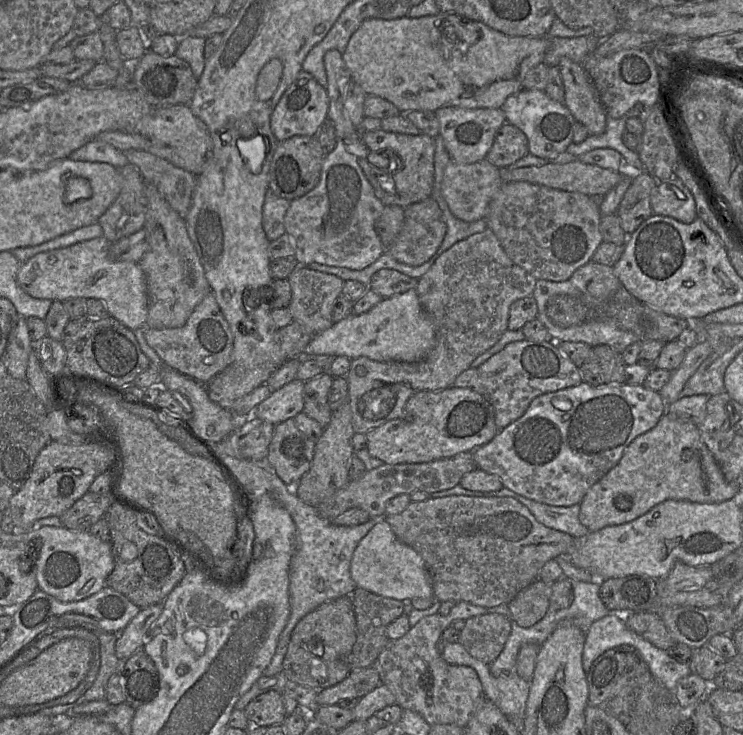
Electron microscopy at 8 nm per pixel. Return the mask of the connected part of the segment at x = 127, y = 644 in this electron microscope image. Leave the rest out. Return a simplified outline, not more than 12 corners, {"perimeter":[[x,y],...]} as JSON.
{"perimeter":[[163,604],[143,608],[118,634],[115,652],[126,660],[151,635]]}

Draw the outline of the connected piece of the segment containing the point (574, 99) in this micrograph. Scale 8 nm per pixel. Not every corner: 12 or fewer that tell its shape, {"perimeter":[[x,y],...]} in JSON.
{"perimeter":[[562,57],[565,106],[590,135],[607,114],[582,64]]}

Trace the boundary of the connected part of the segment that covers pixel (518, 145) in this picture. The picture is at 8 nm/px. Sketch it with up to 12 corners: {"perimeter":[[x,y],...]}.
{"perimeter":[[505,122],[486,160],[508,167],[529,153],[526,135]]}

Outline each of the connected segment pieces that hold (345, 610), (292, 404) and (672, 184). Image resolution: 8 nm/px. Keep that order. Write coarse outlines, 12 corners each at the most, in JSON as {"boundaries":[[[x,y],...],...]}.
{"boundaries":[[[350,596],[295,626],[283,660],[289,682],[316,691],[350,673]],[[304,382],[272,391],[253,415],[273,425],[304,408]],[[677,177],[658,181],[656,215],[685,224],[697,218],[694,197]]]}

